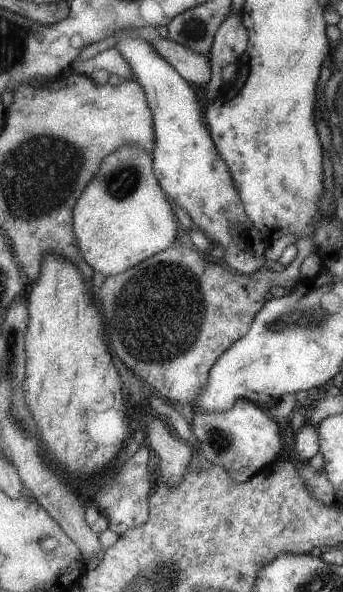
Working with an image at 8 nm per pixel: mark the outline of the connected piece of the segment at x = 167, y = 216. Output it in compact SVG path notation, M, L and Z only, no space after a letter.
M126 145L104 157L97 173L73 207L76 247L92 271L116 275L176 242L177 222L153 173L152 152Z

